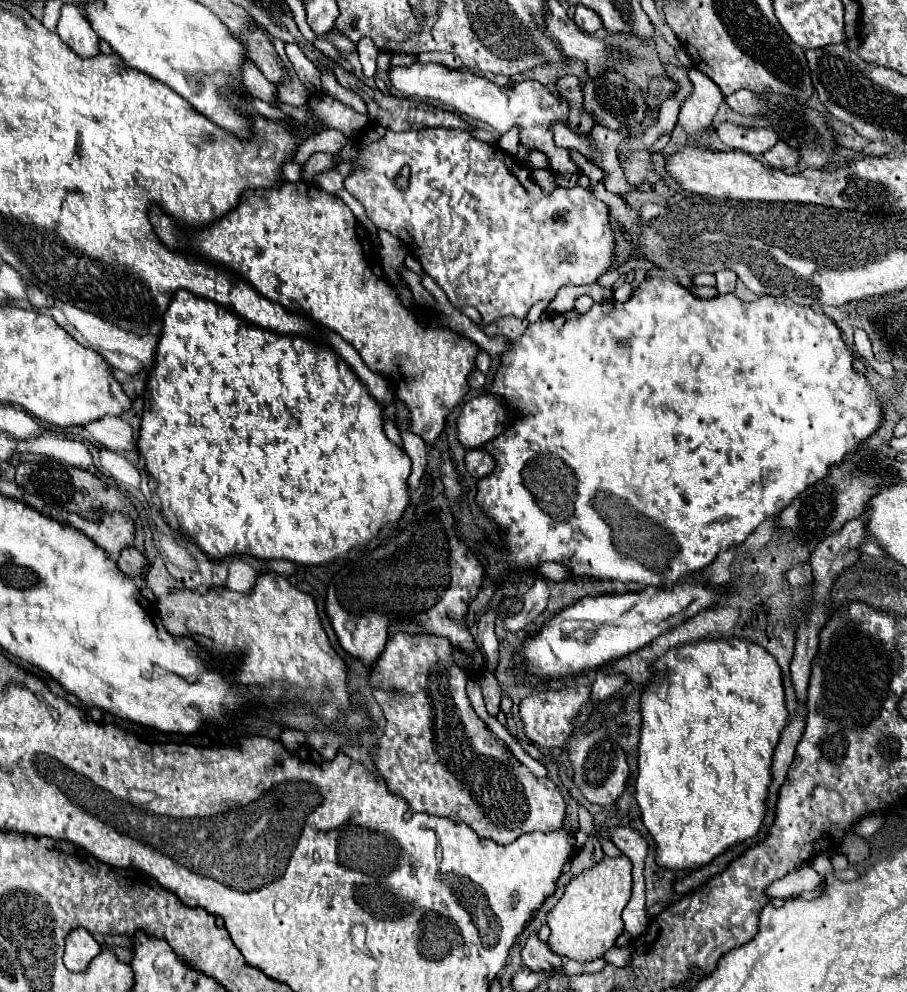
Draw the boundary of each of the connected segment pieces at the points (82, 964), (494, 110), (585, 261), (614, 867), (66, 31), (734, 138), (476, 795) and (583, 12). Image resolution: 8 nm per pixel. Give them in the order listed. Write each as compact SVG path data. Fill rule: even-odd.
M71 929L67 939L65 939L65 955L63 955L63 963L69 971L83 971L89 961L101 953L101 945L93 939L93 935L83 929Z
M413 63L409 67L391 67L389 79L405 95L415 95L419 99L441 99L443 103L451 105L457 113L489 123L499 133L507 133L511 127L517 127L521 137L519 143L527 149L539 149L541 153L545 153L553 175L579 171L579 167L571 159L569 149L555 147L553 131L551 131L555 123L567 123L569 105L539 81L523 81L517 85L497 87L495 83L483 77L477 77L469 71L447 69L435 63Z
M431 127L431 129L423 129L423 131L407 131L407 133L389 133L387 129L379 129L379 141L377 143L367 143L361 147L363 155L359 155L359 163L363 165L361 169L353 171L347 179L345 179L345 189L357 197L369 219L379 227L389 231L391 235L399 237L409 249L411 253L421 261L423 271L445 291L445 295L449 297L451 305L457 309L463 309L465 305L471 305L479 311L481 315L481 323L489 325L499 317L505 315L513 315L513 317L525 317L529 313L529 309L533 307L533 303L537 303L539 299L553 299L557 295L557 291L563 285L589 285L595 283L609 267L613 261L613 235L611 235L611 225L609 225L609 209L605 207L603 201L595 199L585 187L573 187L573 189L565 189L565 187L557 187L549 197L543 195L541 189L537 189L537 185L533 185L531 177L529 177L529 169L525 167L523 179L517 179L509 167L509 155L505 155L497 145L487 145L483 141L477 141L471 137L469 131L463 129L447 129L447 127ZM403 165L411 165L411 179L409 185L405 189L397 187L397 177ZM557 213L565 213L565 217L561 221L555 221Z
M605 857L595 867L583 871L579 877L571 879L565 887L563 899L547 915L547 925L551 929L549 947L553 953L587 963L599 959L609 951L619 935L623 933L621 911L631 897L631 861L627 857Z
M63 5L57 33L79 57L95 57L99 53L99 37L79 5Z
M721 123L719 125L719 139L731 147L731 149L739 149L743 153L749 155L759 155L765 153L767 149L771 149L779 137L773 129L765 129L765 127L741 127L735 123Z
M395 633L389 637L385 651L381 653L381 657L373 663L373 671L371 671L371 687L373 687L373 697L377 699L377 703L381 705L385 719L387 719L387 727L385 727L385 735L379 739L379 747L375 749L375 765L379 769L379 775L385 777L387 787L393 793L399 793L407 799L411 811L423 811L427 815L437 815L437 817L451 817L455 821L463 821L467 823L479 837L487 837L493 839L497 843L511 843L515 841L515 837L529 833L529 831L551 831L551 829L561 829L563 825L563 817L565 817L565 801L561 795L561 789L551 781L551 779L539 779L535 777L523 763L519 763L513 753L503 745L503 741L499 741L489 729L487 725L475 715L469 697L465 693L465 683L467 683L467 671L461 669L459 665L455 665L453 661L453 647L447 639L443 637L433 637L433 635L409 635L409 633Z
M577 5L573 19L575 19L575 23L577 23L585 33L595 33L595 31L603 25L603 23L601 23L601 17L599 17L593 9L589 9L589 7L585 7L585 5Z

